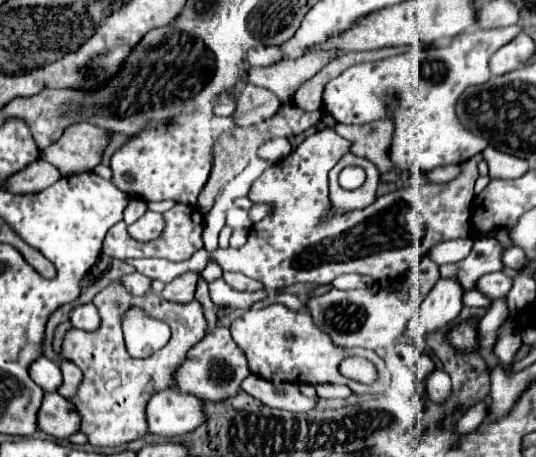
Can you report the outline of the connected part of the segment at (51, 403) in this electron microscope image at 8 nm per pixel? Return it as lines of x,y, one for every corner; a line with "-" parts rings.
50,392
44,394
44,402
38,412
38,430
58,440
68,440
72,434
80,430
80,420
82,418
78,416
70,400
66,400
60,394
50,394

